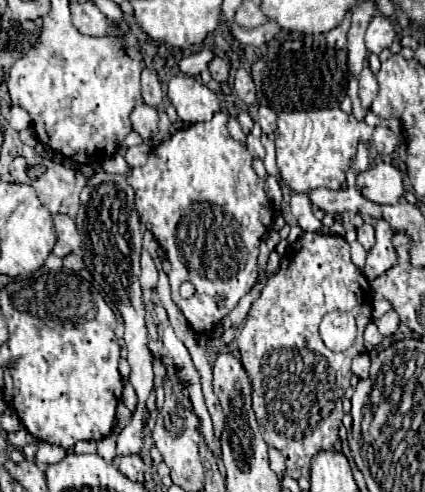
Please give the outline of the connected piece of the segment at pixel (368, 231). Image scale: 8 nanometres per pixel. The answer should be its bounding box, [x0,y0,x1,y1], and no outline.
[357,222,375,250]

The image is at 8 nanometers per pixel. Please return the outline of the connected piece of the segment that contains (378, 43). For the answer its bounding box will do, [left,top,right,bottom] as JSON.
[365,14,397,54]

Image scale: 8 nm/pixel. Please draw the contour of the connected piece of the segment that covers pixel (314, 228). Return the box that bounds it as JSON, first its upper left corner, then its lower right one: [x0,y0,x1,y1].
[289,190,329,234]

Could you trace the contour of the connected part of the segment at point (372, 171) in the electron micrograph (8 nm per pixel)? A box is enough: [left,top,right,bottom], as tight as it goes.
[355,164,403,204]

